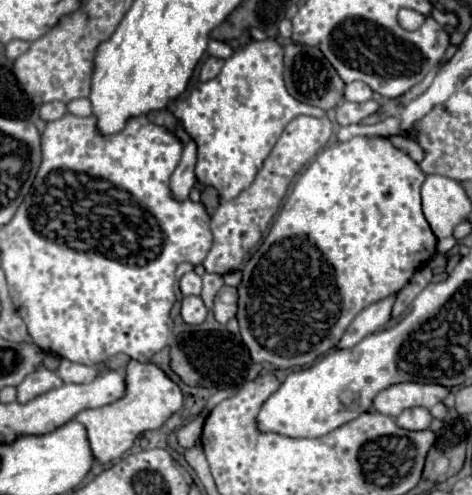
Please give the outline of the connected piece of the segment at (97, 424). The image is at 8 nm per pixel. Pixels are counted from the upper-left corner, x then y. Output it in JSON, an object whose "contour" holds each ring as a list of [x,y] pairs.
{"contour":[[[130,361],[126,369],[126,395],[110,405],[80,411],[76,415],[76,421],[86,427],[92,457],[104,465],[122,457],[142,431],[160,429],[166,423],[166,419],[172,417],[180,407],[182,407],[182,391],[174,381],[170,381],[152,363]]]}

